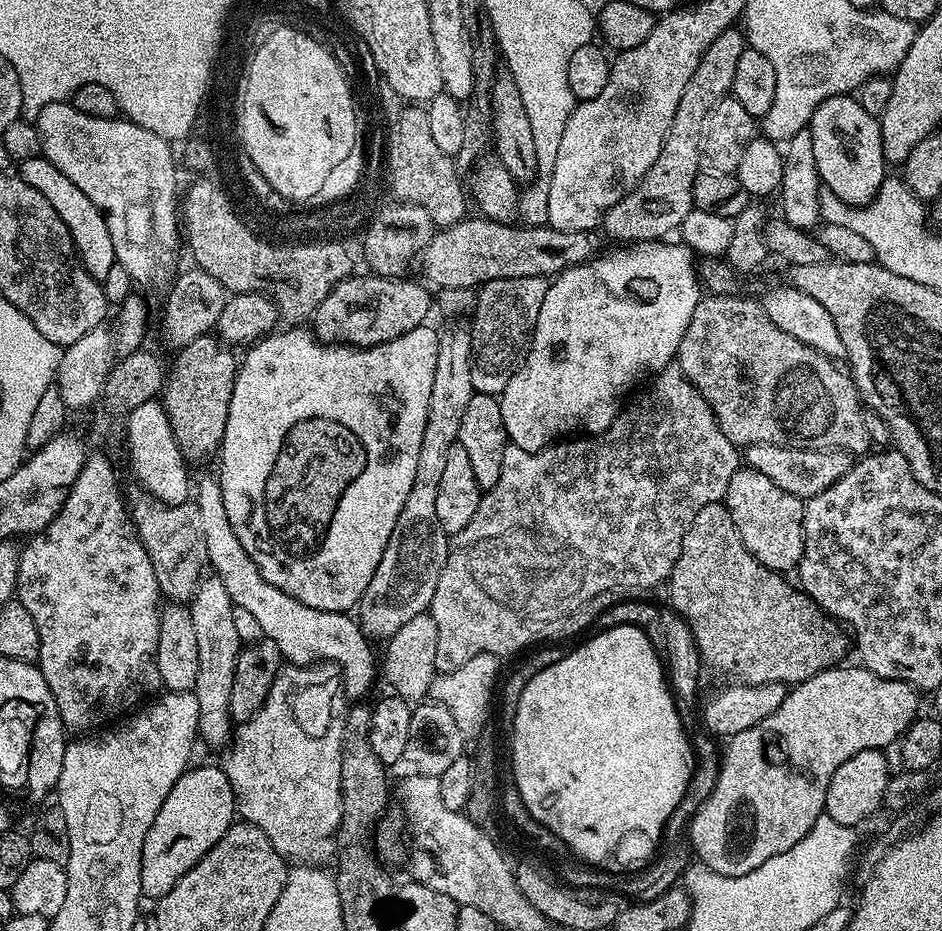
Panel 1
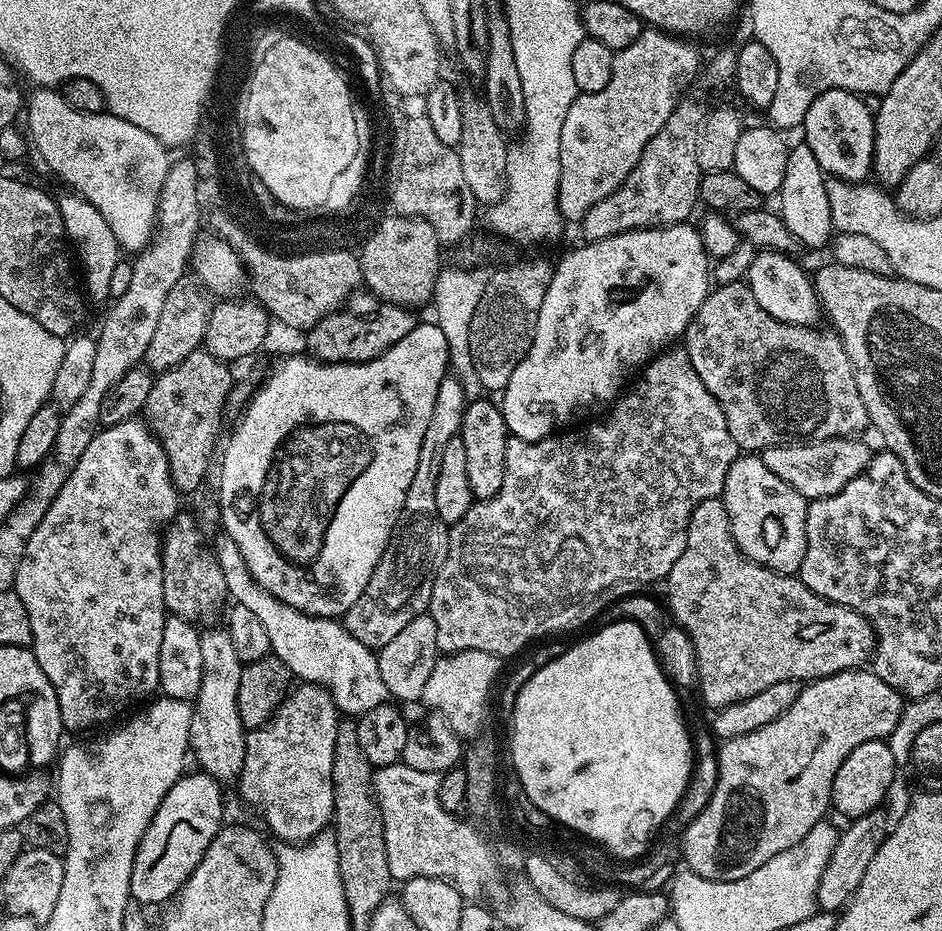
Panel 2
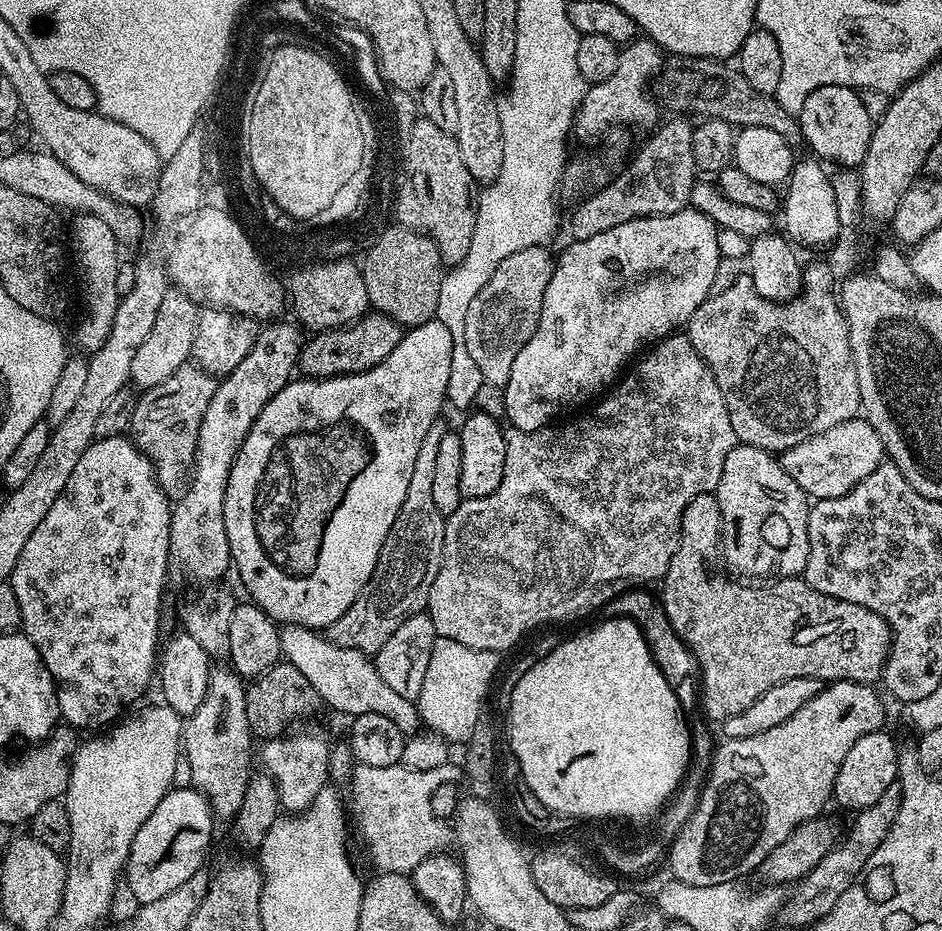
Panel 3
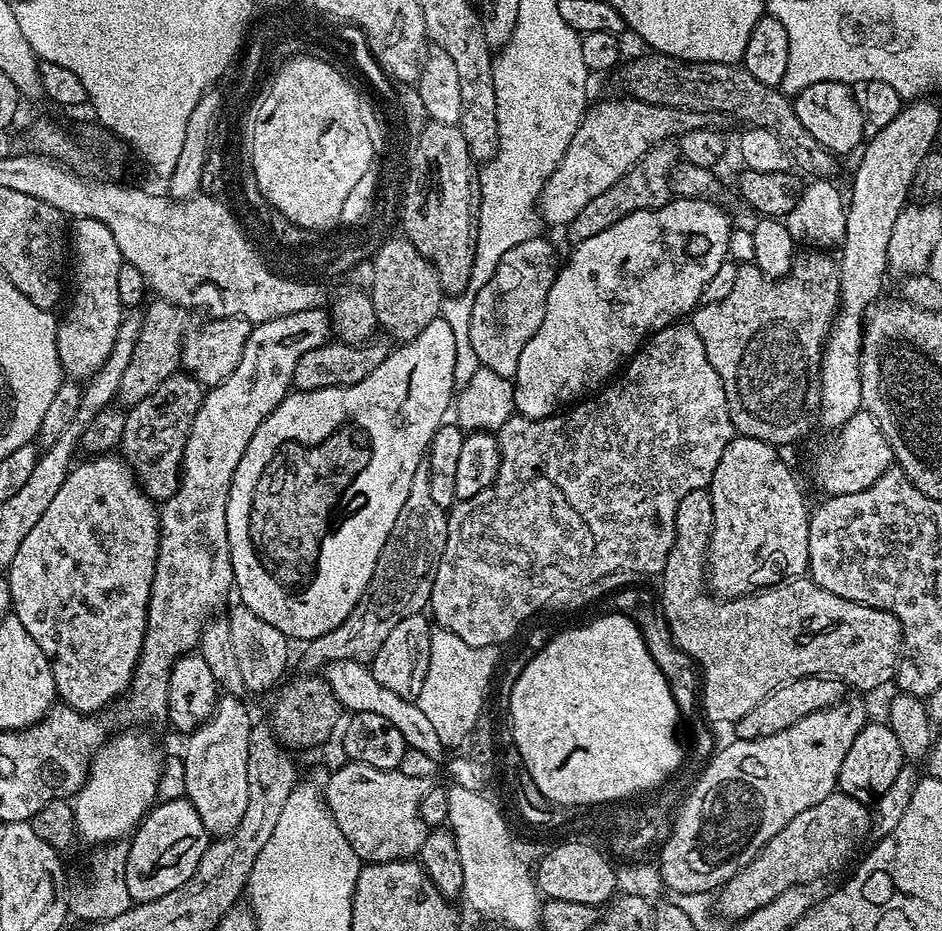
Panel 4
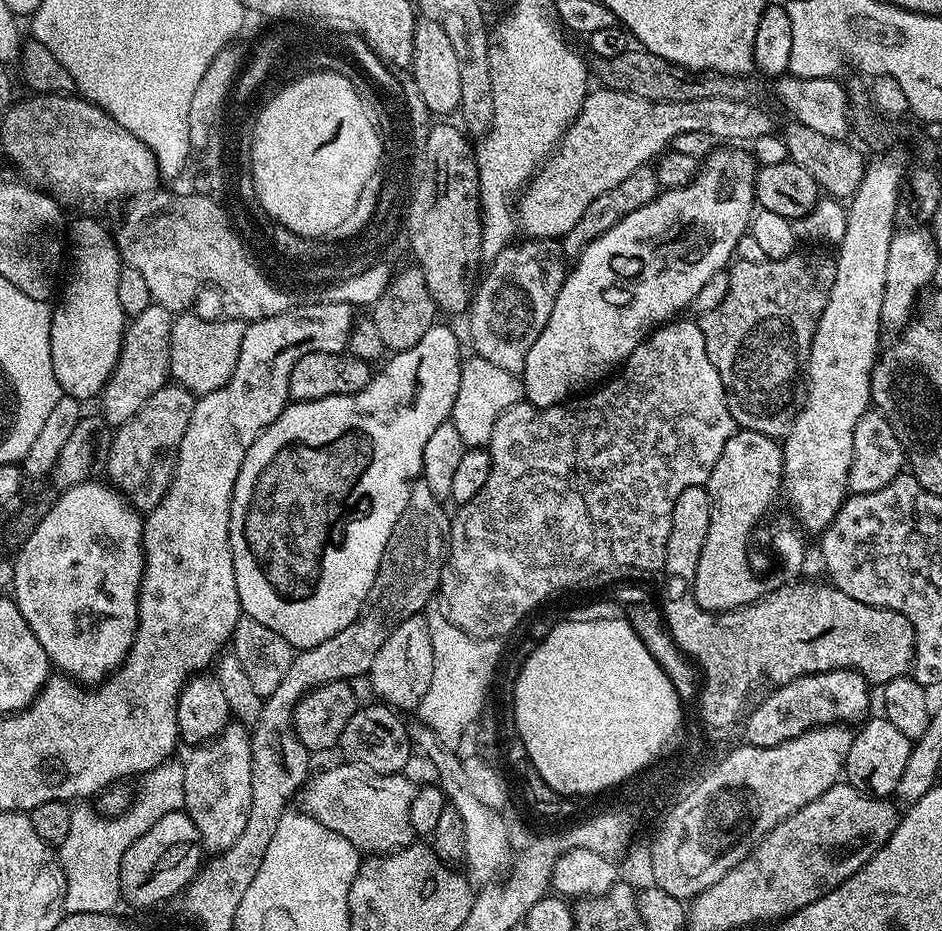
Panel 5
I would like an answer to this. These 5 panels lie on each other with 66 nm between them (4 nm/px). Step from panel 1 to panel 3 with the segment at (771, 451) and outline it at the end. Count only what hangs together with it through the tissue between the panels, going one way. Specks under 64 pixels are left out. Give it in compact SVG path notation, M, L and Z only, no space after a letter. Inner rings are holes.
M857 418L830 426L830 430L822 430L822 434L806 438L806 442L798 442L798 446L790 446L779 453L778 459L786 474L798 482L808 497L817 501L842 498L842 494L854 490L862 478L870 478L870 474L885 463L886 453L874 426L863 418Z

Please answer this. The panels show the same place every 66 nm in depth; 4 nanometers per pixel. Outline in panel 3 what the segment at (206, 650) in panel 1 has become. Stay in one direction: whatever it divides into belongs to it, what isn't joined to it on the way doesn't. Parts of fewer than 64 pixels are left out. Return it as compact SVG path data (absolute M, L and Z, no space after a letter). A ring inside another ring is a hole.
M230 666L213 667L202 706L187 717L182 752L190 762L192 784L204 793L213 817L231 821L246 798L246 786L254 768L254 737L246 718L246 684Z

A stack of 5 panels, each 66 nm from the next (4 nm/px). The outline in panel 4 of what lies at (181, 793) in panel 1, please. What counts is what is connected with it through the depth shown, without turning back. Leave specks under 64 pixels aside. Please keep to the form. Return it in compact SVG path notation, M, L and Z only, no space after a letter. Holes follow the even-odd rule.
M187 798L157 803L131 833L126 858L126 886L133 901L162 898L170 890L178 890L190 874L196 872L202 854L207 850L210 837L198 810Z

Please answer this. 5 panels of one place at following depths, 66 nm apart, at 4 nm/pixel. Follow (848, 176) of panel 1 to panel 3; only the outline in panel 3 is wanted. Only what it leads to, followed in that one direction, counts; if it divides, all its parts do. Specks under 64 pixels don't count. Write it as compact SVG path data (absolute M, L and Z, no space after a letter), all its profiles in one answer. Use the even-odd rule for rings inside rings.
M827 84L810 94L806 102L802 102L802 110L798 113L800 136L821 161L836 164L840 168L855 169L866 158L866 150L870 146L870 138L874 127L874 116L868 113L864 100L855 88L847 88L844 84Z

